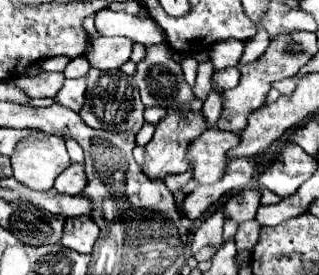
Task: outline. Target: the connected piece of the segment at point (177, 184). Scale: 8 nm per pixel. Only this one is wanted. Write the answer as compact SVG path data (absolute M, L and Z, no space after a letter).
M189 168L185 174L166 176L163 182L165 183L165 186L171 190L171 192L177 192L179 188L191 190L193 182L189 182L189 180L191 180L191 168Z

